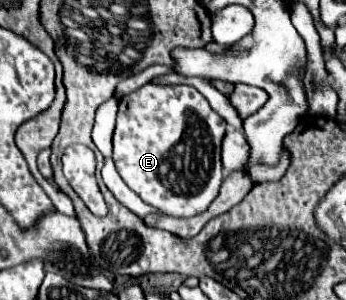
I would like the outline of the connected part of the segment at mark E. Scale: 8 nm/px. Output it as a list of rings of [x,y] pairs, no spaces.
[[[147,83],[119,101],[117,127],[113,133],[113,161],[121,179],[125,179],[129,189],[133,189],[147,205],[173,217],[195,215],[207,209],[223,183],[221,139],[225,129],[227,123],[211,111],[211,105],[195,87]]]

